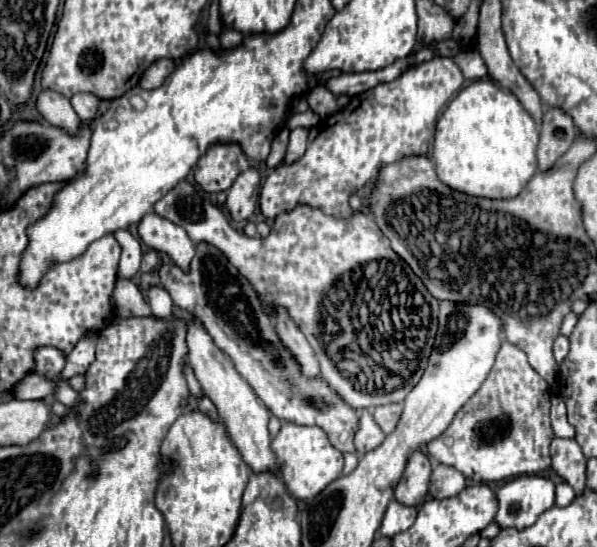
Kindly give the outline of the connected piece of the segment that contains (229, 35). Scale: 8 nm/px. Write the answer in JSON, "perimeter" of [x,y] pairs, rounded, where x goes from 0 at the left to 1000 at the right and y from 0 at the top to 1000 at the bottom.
{"perimeter":[[[374,49],[374,60],[370,60],[370,82],[374,90],[384,90],[384,86],[400,86],[407,79],[407,64],[390,57],[390,53],[377,53]]]}

